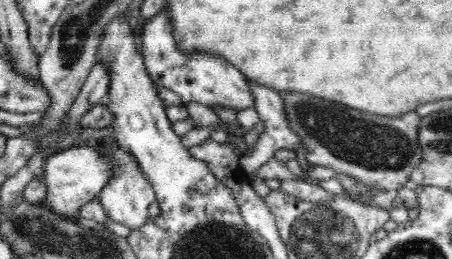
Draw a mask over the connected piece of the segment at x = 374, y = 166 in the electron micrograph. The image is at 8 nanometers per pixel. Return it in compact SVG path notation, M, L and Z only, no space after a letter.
M285 93L283 98L290 131L303 139L307 147L304 155L311 166L332 168L373 187L375 193L382 193L401 189L410 180L411 172L423 162L417 137L422 118L415 111L389 117L363 114L345 108L345 104L333 104L301 93Z

